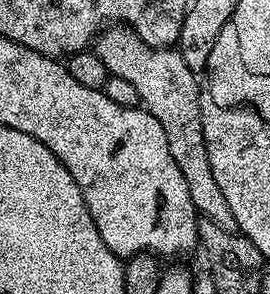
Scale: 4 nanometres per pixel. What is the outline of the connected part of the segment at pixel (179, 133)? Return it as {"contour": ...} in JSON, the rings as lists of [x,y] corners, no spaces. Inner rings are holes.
{"contour":[[[114,23],[103,28],[100,36],[93,42],[92,51],[100,59],[104,59],[107,74],[132,83],[132,87],[136,87],[138,92],[139,102],[153,117],[160,119],[160,127],[164,127],[164,135],[168,135],[168,151],[172,151],[172,159],[176,159],[176,167],[180,167],[180,175],[184,175],[188,183],[188,195],[192,195],[195,213],[199,218],[216,223],[216,227],[224,227],[224,231],[235,232],[238,224],[224,195],[220,195],[220,187],[212,175],[212,163],[208,163],[208,147],[204,143],[204,127],[202,126],[200,81],[195,73],[188,71],[188,63],[184,63],[177,48],[157,49],[144,43],[144,39],[137,37],[132,30]]]}

